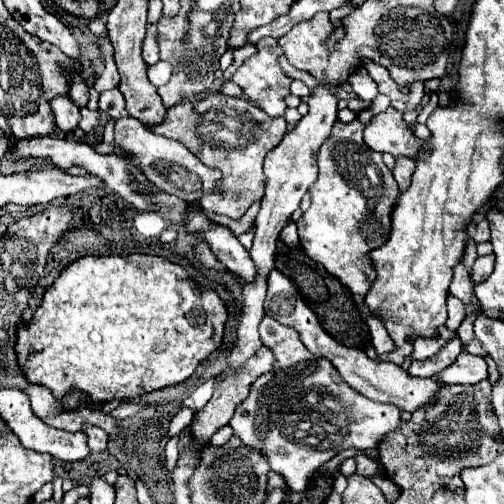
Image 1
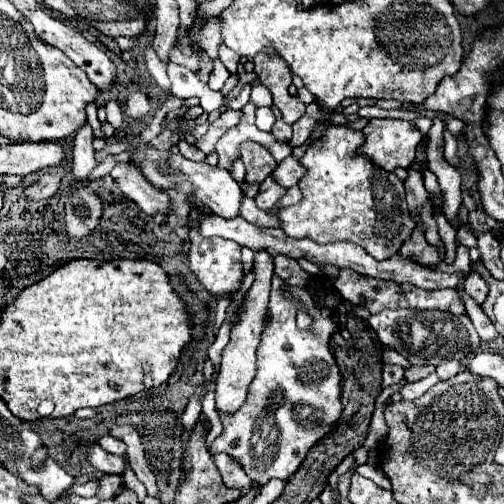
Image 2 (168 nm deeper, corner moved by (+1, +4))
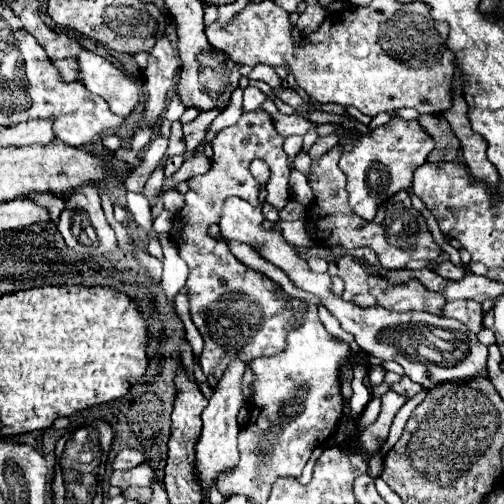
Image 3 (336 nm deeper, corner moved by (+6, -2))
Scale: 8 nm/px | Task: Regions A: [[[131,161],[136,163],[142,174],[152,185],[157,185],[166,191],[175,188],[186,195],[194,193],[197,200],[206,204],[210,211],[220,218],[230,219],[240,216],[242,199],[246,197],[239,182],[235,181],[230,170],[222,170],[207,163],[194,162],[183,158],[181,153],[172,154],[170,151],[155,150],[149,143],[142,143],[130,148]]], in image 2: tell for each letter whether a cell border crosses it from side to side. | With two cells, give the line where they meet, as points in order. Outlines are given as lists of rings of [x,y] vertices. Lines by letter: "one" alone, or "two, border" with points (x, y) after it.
A: one

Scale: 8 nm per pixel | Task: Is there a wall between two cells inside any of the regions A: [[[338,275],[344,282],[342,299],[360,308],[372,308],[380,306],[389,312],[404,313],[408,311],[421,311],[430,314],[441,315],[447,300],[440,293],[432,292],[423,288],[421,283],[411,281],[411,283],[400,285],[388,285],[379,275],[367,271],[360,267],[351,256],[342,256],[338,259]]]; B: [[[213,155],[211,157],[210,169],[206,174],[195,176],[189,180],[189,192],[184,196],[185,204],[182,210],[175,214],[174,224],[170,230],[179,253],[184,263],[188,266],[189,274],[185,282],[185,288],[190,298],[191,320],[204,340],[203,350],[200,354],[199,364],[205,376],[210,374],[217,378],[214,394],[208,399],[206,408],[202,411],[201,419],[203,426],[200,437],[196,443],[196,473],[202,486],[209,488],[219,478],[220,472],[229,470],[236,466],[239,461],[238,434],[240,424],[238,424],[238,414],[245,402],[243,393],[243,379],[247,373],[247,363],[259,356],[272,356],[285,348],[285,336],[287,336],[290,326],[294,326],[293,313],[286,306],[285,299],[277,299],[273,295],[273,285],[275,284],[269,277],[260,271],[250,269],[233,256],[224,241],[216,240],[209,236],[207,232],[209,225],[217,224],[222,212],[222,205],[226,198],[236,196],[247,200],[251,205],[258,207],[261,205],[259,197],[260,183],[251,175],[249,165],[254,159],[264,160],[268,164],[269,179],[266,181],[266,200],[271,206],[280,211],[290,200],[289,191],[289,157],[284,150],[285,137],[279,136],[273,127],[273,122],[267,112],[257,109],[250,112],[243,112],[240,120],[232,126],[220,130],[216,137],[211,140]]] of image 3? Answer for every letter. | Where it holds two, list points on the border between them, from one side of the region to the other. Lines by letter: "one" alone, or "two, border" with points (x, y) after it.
A: one
B: two, border (247, 362), (240, 356), (235, 356), (224, 367), (218, 379)

